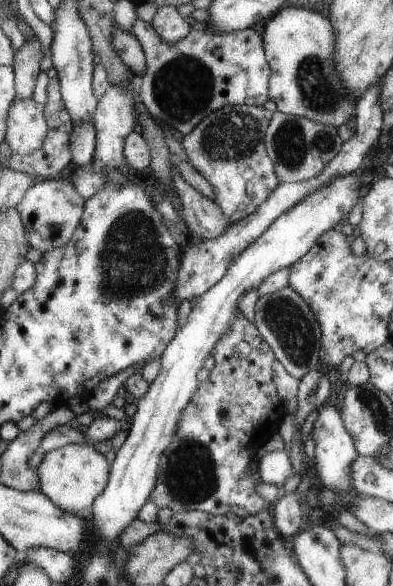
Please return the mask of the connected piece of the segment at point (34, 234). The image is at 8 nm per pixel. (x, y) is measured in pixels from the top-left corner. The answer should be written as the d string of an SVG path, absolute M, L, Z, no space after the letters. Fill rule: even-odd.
M73 175L58 180L38 180L28 188L23 200L16 206L27 224L28 241L43 254L65 246L81 224L87 200L77 190L72 178Z

